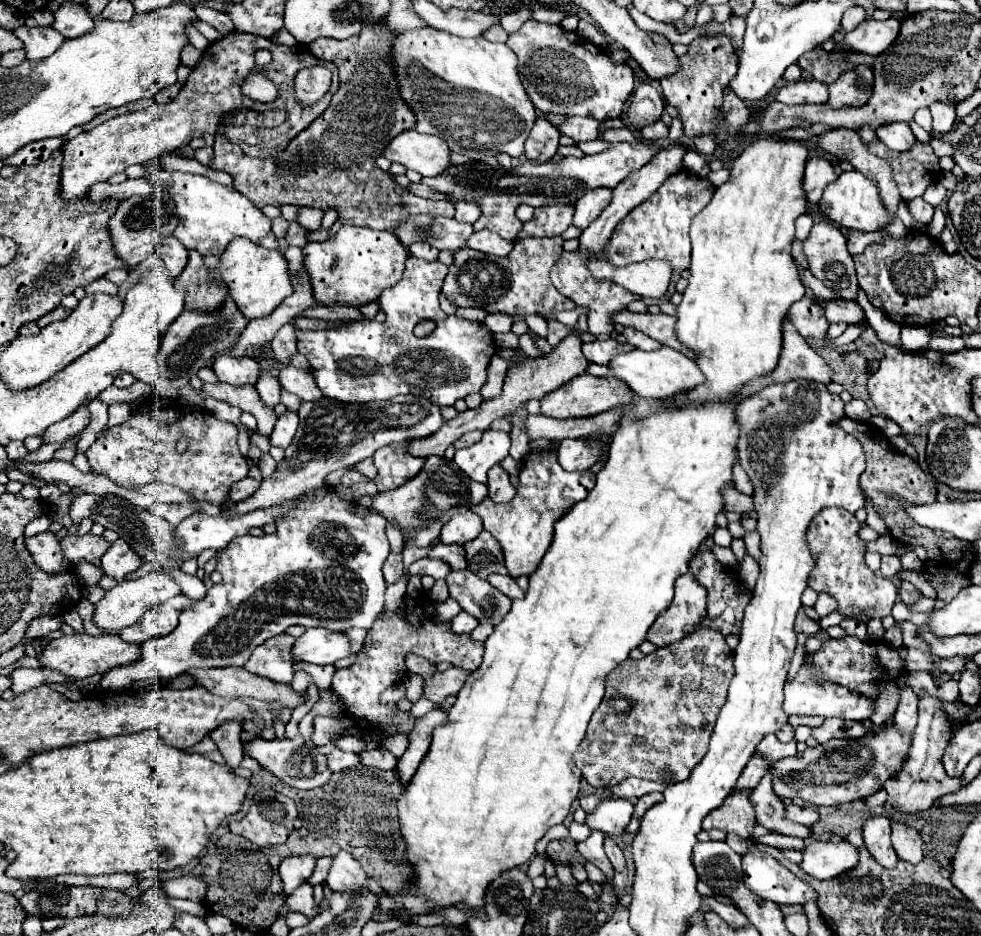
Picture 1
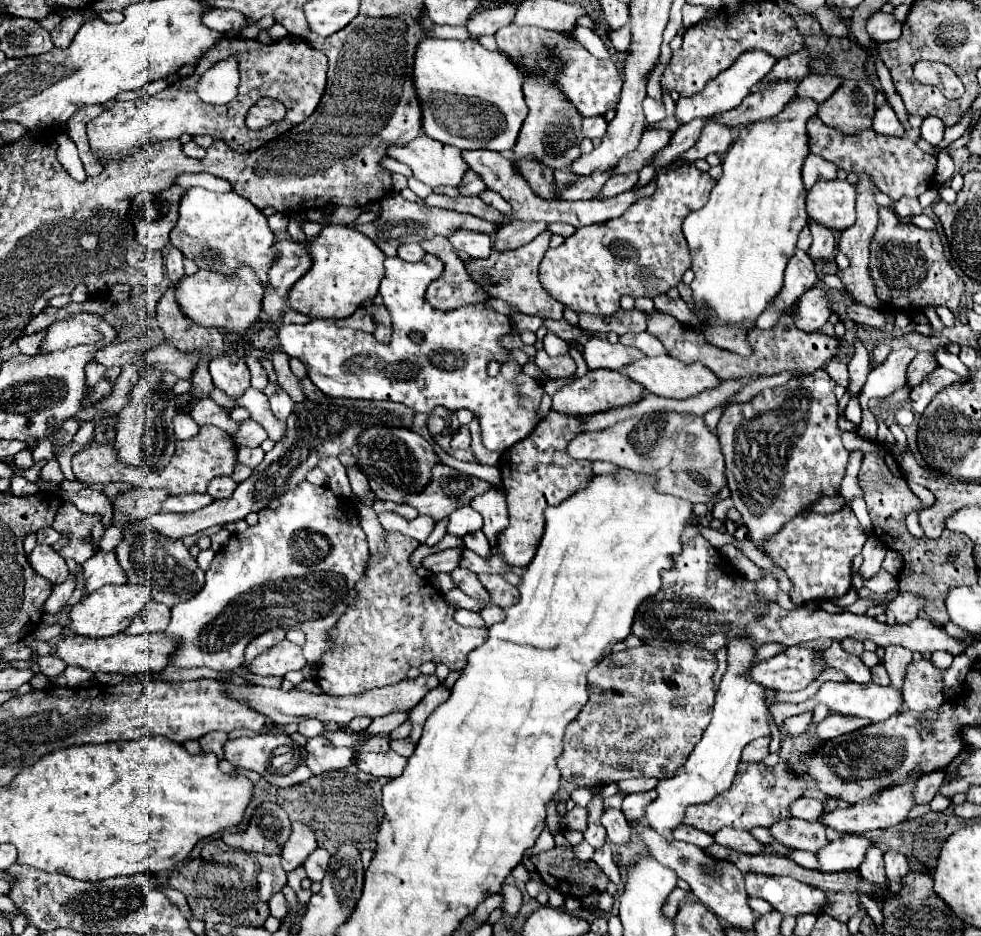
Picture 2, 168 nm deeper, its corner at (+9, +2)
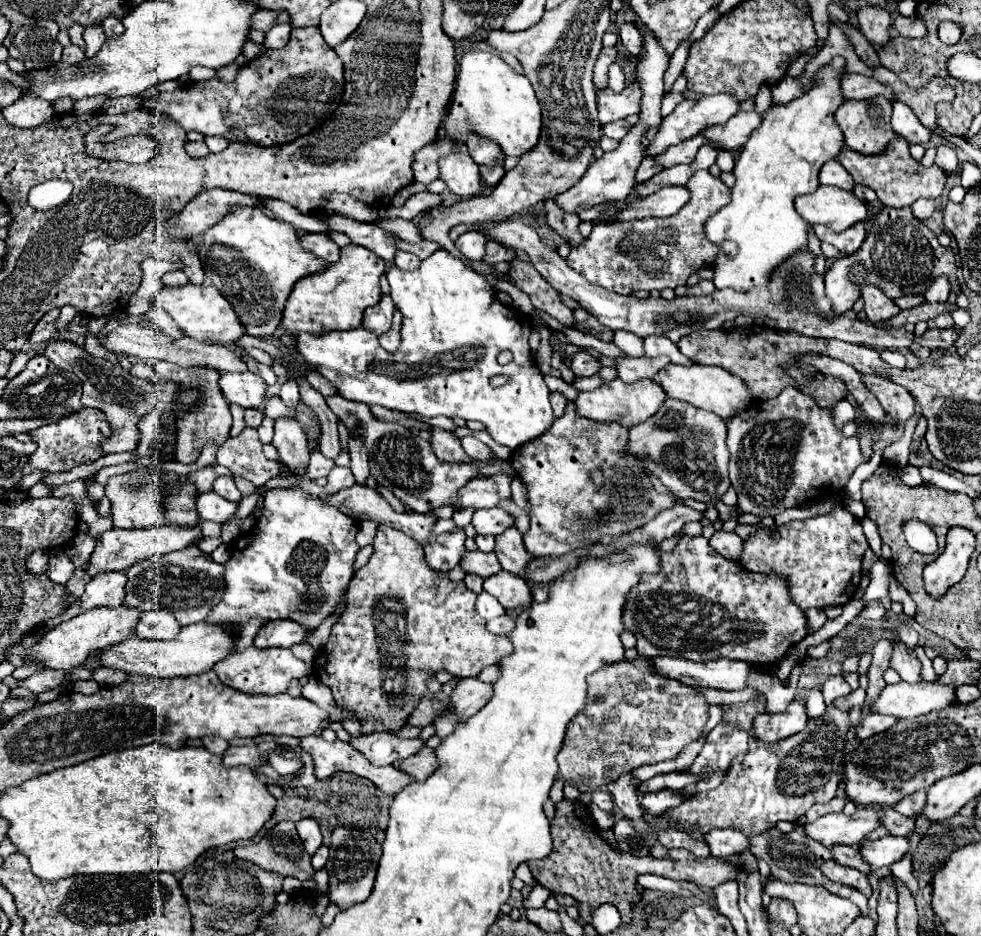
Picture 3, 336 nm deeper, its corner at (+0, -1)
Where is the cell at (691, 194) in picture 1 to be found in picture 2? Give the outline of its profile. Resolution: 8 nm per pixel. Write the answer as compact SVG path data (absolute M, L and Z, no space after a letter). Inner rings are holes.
M682 163L674 169L668 169L656 177L658 191L650 199L640 199L634 203L622 217L610 219L602 225L588 225L582 229L576 229L572 237L568 237L558 249L548 249L542 263L540 263L540 283L542 287L562 305L570 307L572 311L588 311L592 315L614 315L620 309L620 297L632 295L632 297L656 297L660 293L668 293L668 289L676 287L684 275L684 271L690 267L690 251L682 233L682 221L688 213L694 209L700 209L706 205L708 195L716 181L708 175L698 171L690 163ZM638 269L650 269L652 279L642 281L638 277Z

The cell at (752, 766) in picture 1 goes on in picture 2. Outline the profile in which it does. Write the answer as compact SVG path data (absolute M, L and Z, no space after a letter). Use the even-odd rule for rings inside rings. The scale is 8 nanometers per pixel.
M770 737L750 741L750 745L746 745L746 749L742 751L742 761L762 761L768 755L768 747L770 747Z

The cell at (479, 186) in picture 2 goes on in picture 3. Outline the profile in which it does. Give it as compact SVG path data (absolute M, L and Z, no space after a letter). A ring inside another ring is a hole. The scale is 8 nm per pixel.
M499 162L495 168L481 168L481 178L483 178L483 186L493 188L499 184L499 180L503 178L503 162Z

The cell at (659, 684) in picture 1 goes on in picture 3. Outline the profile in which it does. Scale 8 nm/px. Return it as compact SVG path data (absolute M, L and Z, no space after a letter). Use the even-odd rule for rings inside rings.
M635 658L621 660L601 668L587 676L589 682L589 700L587 708L571 720L567 726L567 736L563 748L557 756L561 778L569 784L577 784L583 788L601 788L611 780L617 780L621 774L631 774L635 768L643 764L657 764L663 760L673 760L679 752L701 738L703 728L709 720L709 702L701 690L687 686L679 680L667 678L659 674L651 660Z

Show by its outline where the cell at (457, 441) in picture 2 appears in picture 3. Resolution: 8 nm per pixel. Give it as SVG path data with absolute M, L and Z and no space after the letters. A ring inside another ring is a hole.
M465 436L461 440L463 444L463 450L467 456L471 456L473 460L487 460L491 456L491 448L485 446L483 442L479 442L475 436Z

